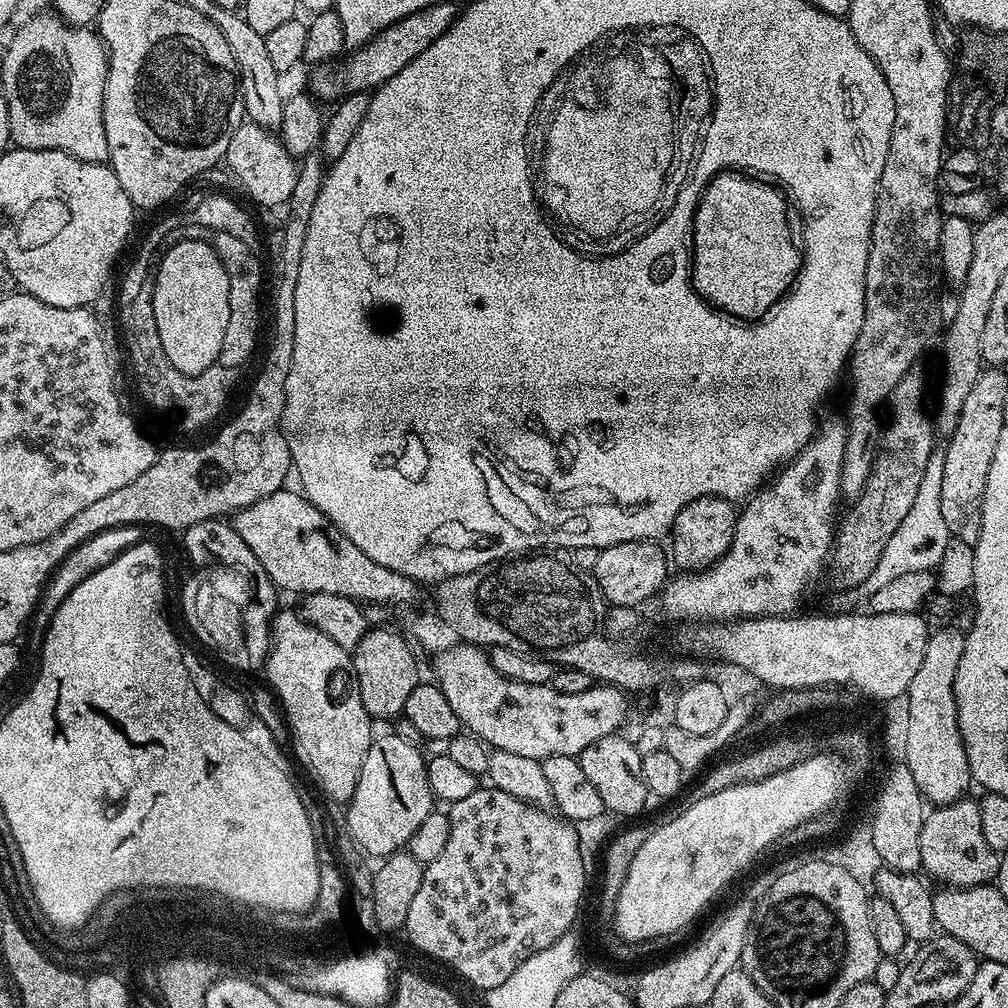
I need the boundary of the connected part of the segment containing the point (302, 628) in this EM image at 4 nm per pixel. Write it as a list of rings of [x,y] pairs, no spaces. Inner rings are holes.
[[[277,611],[276,616],[272,620],[272,648],[268,651],[268,659],[266,661],[266,673],[268,672],[268,680],[272,683],[272,688],[276,691],[276,696],[280,699],[280,704],[284,707],[284,716],[288,719],[288,728],[292,731],[292,748],[296,751],[294,760],[301,764],[302,767],[308,768],[308,772],[312,775],[312,780],[329,796],[332,800],[337,800],[340,806],[347,805],[351,800],[354,790],[358,786],[358,774],[362,770],[362,762],[366,762],[366,754],[370,750],[374,739],[374,731],[372,732],[373,717],[369,716],[366,706],[362,706],[362,694],[358,690],[358,674],[354,670],[354,662],[350,653],[342,646],[338,646],[338,642],[334,642],[334,638],[326,638],[326,634],[322,634],[322,630],[318,630],[314,626],[310,626],[304,621],[303,615],[299,611],[284,612]]]

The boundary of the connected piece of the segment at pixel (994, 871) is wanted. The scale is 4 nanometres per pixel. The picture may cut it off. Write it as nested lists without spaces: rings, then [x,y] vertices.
[[[968,799],[933,807],[922,822],[922,834],[918,838],[920,867],[944,886],[969,888],[975,884],[992,884],[1000,869],[1001,853],[982,838],[980,805],[975,799]]]

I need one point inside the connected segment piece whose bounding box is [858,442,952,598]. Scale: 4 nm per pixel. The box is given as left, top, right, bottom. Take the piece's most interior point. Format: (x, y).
(919, 543)

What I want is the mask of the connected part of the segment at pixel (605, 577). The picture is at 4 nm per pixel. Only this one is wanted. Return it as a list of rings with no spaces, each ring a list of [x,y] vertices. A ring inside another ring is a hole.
[[[631,540],[600,549],[598,566],[594,566],[591,573],[610,604],[636,608],[643,600],[650,599],[655,592],[657,595],[663,589],[670,576],[670,556],[662,545],[655,540]]]

